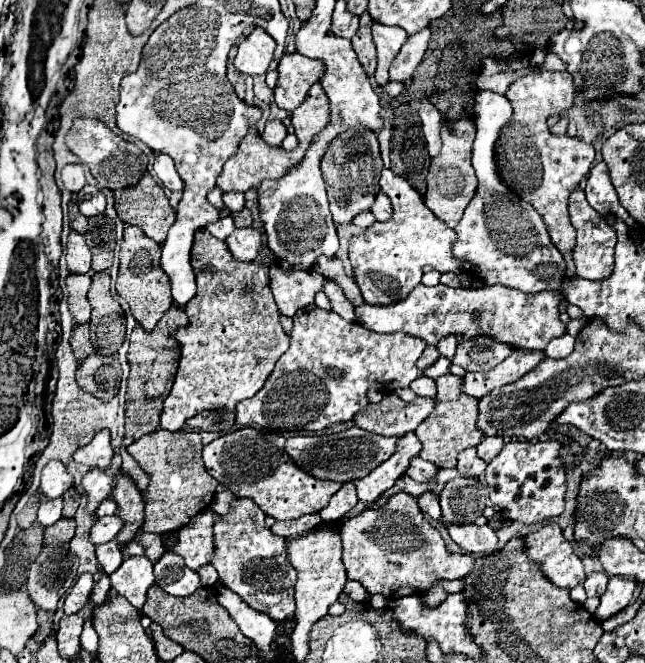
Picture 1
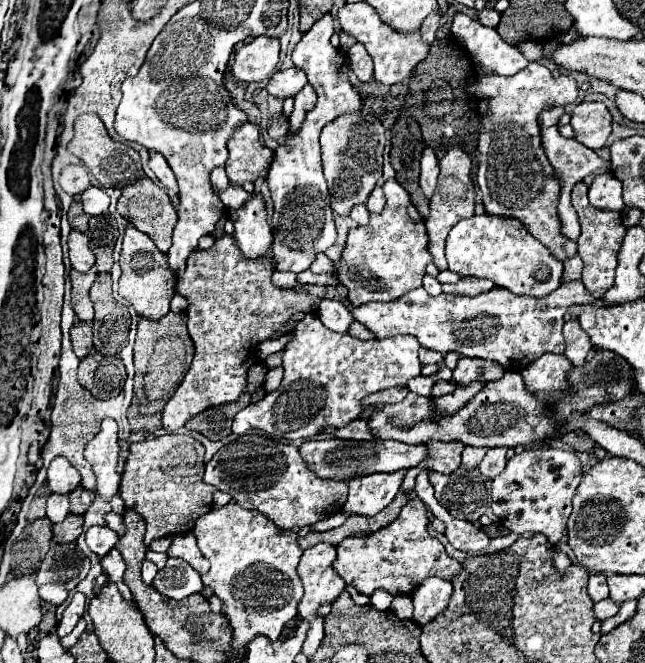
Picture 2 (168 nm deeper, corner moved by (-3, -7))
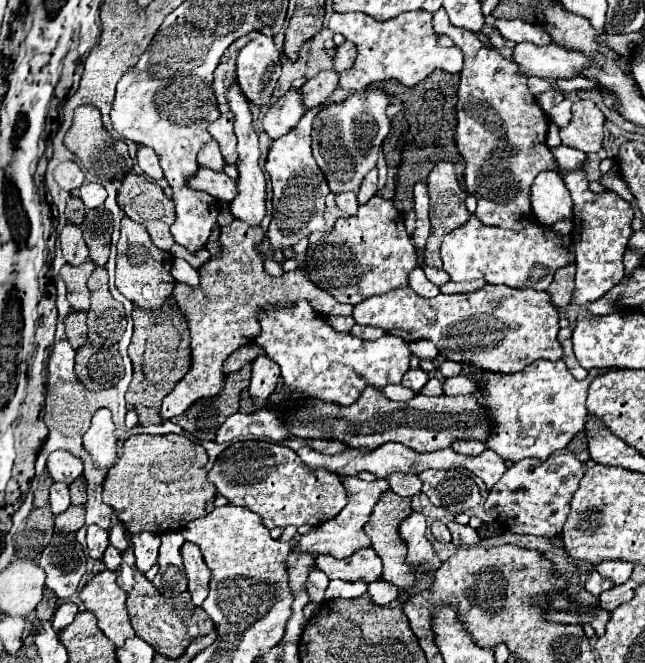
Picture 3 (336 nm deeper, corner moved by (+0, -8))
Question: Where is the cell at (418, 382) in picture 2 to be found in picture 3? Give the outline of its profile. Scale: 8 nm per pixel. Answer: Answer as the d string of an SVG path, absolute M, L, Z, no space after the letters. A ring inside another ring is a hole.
M417 368L417 370L409 370L405 376L403 376L403 386L407 386L407 388L411 388L413 392L421 392L421 388L427 384L427 380L429 380L429 376L421 370L421 368Z

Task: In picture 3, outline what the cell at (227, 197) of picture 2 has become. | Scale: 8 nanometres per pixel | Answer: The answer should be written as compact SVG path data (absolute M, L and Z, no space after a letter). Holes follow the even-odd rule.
M199 168L195 178L189 180L189 186L195 190L203 190L221 202L231 202L237 196L237 182L231 180L223 172L213 172Z

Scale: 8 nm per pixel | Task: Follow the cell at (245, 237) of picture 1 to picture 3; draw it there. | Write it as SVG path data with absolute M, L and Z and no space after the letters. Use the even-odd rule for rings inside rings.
M239 86L229 88L227 100L229 100L231 112L235 114L235 134L237 134L237 140L239 140L237 142L237 154L239 154L239 164L237 164L239 180L237 180L237 188L239 188L239 194L229 204L229 212L231 212L231 216L235 220L247 222L249 226L259 226L263 216L265 216L265 174L261 172L261 168L257 164L257 160L259 160L259 144L257 144L257 134L255 134L255 130L251 126L251 110L249 110L247 98L243 96Z

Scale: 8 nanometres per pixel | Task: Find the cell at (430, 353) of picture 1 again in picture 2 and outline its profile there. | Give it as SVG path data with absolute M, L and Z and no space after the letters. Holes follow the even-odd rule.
M420 349L420 363L422 365L428 365L428 363L442 363L444 355L438 353L438 351L432 351L432 349Z

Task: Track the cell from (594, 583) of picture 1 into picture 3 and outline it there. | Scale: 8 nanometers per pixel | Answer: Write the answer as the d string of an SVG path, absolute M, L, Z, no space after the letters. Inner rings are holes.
M593 570L593 572L591 572L591 576L589 576L587 584L585 584L585 590L587 590L587 592L591 592L593 596L599 596L601 592L611 590L611 588L613 588L613 582L609 582L607 578L599 576L599 574L597 574L597 570Z

